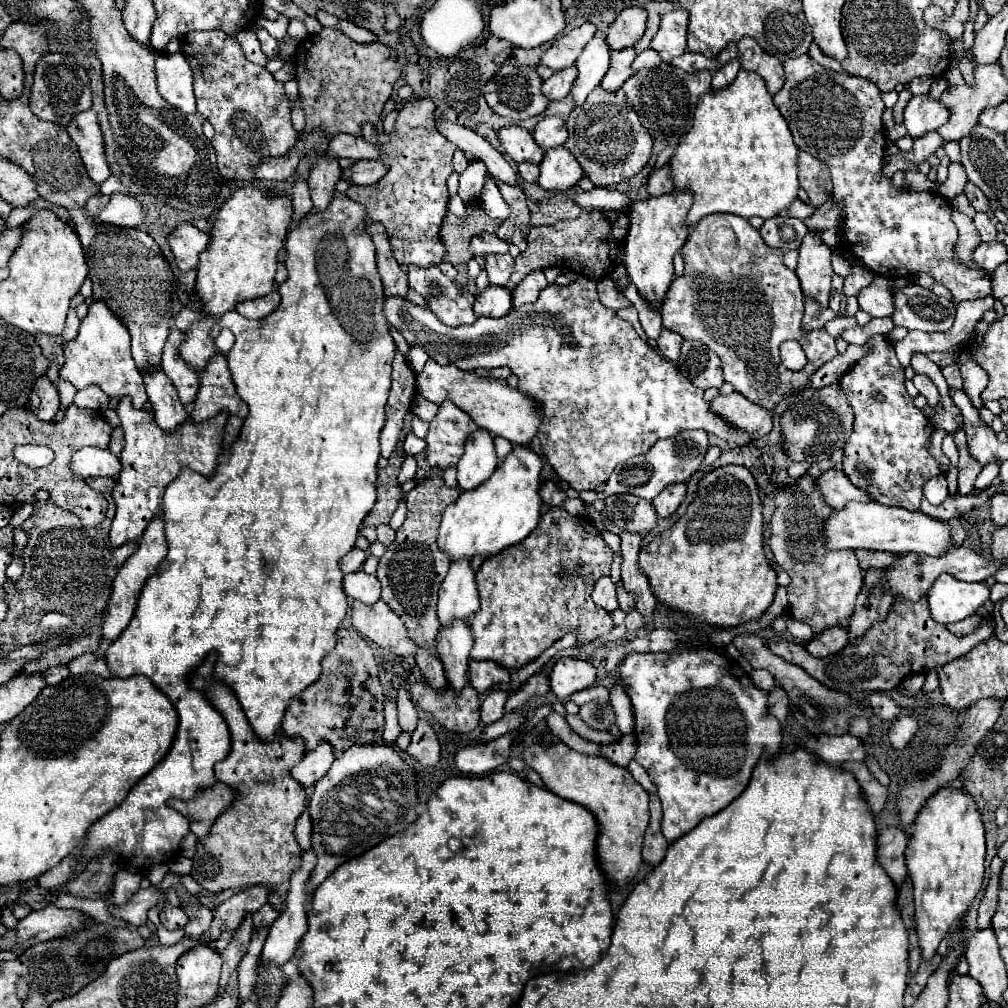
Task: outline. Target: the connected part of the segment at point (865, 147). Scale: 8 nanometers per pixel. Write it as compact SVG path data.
M808 55L786 61L784 71L786 71L786 83L774 95L774 105L786 119L796 147L824 161L832 173L834 199L844 201L842 249L870 271L878 275L886 275L888 279L898 279L924 271L952 293L954 303L974 301L992 295L990 277L986 277L978 269L966 269L954 257L958 229L950 217L950 205L946 205L946 201L938 193L916 193L906 189L896 191L892 187L892 181L882 175L884 149L886 149L886 131L882 125L882 113L886 107L880 99L878 87L870 79L852 77L848 73L836 73L832 69L826 69Z

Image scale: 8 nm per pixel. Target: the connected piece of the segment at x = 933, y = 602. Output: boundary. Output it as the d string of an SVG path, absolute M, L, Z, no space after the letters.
M944 573L934 581L926 599L928 599L928 609L930 609L932 619L942 621L942 625L948 625L948 623L956 623L956 621L962 621L968 615L972 615L980 605L984 605L988 601L988 597L990 597L988 585L984 585L984 583L964 583L964 581L958 581L958 579Z

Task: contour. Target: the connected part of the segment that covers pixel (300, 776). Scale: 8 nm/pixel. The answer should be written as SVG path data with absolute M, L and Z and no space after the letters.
M320 741L316 749L306 749L302 761L292 769L292 777L300 781L306 789L310 789L318 779L326 775L330 769L334 755L332 755L332 745L326 741Z

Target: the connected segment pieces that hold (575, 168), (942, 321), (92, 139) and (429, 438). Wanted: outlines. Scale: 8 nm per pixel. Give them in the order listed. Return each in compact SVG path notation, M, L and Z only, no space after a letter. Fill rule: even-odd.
M566 147L546 149L540 163L540 187L546 191L566 191L574 187L586 173L578 165L576 157Z
M906 285L894 293L892 321L898 327L918 331L948 331L954 323L956 305L948 299L936 297L930 289L920 285Z
M88 109L86 113L78 113L68 125L68 135L78 145L88 175L98 185L104 183L110 177L110 167L104 155L104 137L96 113L92 109Z
M442 401L436 417L430 421L430 429L428 429L428 435L426 435L426 449L422 453L414 455L416 463L418 463L414 481L416 483L428 481L430 475L432 475L432 469L438 469L440 473L444 473L448 467L456 467L458 461L460 461L460 457L462 457L462 453L464 453L466 439L476 429L478 429L478 425L462 409L458 409L452 401Z

